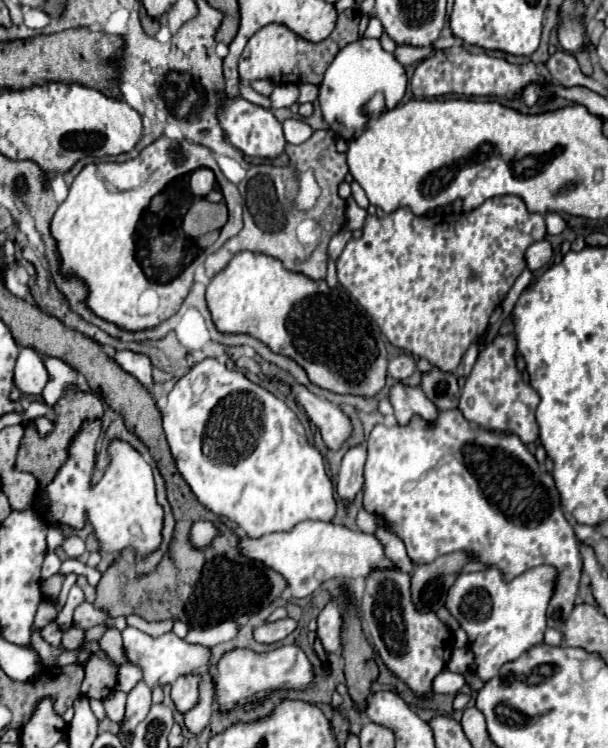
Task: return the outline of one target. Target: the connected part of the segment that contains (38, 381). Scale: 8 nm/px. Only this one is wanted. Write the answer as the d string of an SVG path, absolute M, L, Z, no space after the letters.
M26 347L20 351L16 369L14 369L14 383L22 393L28 395L40 395L42 389L48 383L48 371L42 363L42 357L38 351Z

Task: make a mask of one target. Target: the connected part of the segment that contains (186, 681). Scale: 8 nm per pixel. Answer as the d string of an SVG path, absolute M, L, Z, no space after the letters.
M182 675L172 683L172 701L180 713L186 713L198 705L200 675Z

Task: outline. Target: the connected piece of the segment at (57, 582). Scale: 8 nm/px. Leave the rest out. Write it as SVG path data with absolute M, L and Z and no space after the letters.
M56 573L56 575L52 575L50 579L46 579L46 581L42 583L42 593L44 593L44 597L58 595L60 589L62 589L64 579L66 579L66 575L62 575L62 573Z

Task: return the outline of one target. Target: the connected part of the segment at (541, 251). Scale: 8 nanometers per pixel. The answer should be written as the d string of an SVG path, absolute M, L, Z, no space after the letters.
M546 239L534 243L534 245L526 251L526 263L528 263L528 269L532 269L532 271L544 269L544 267L550 263L552 255L554 255L554 249L552 249L552 245L550 245Z

